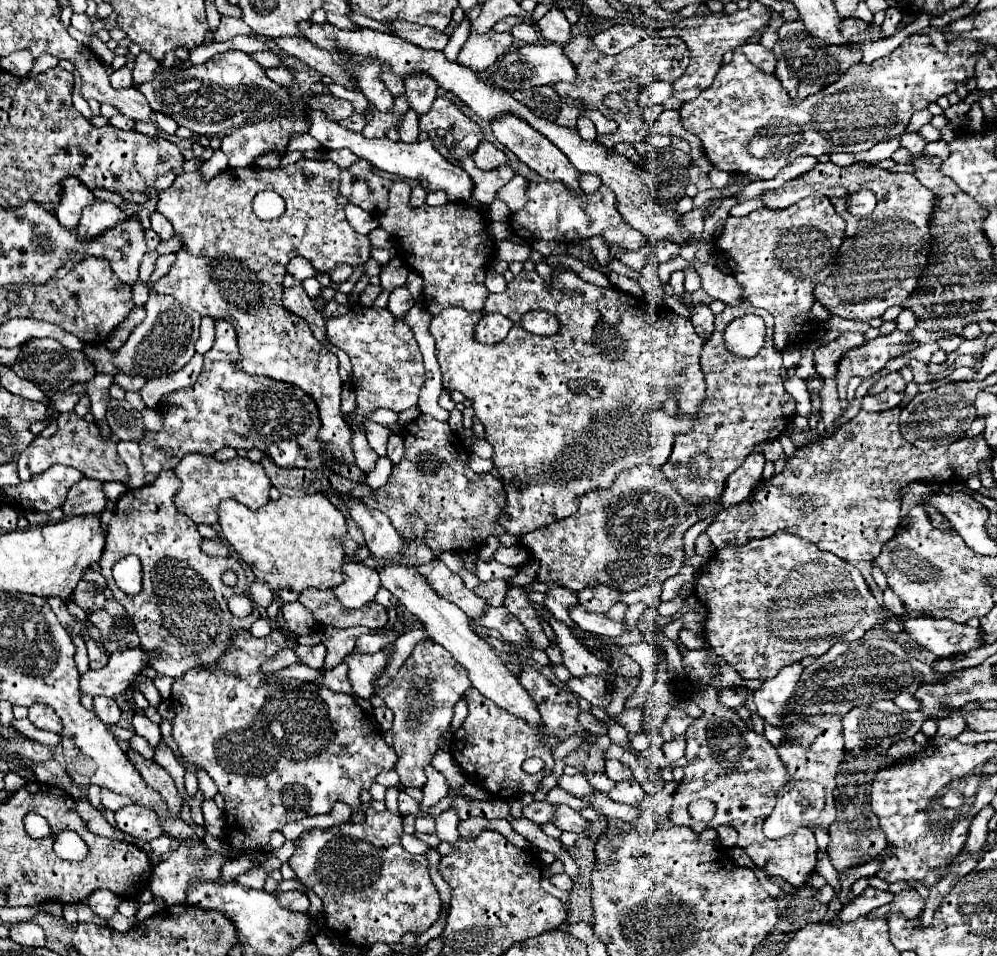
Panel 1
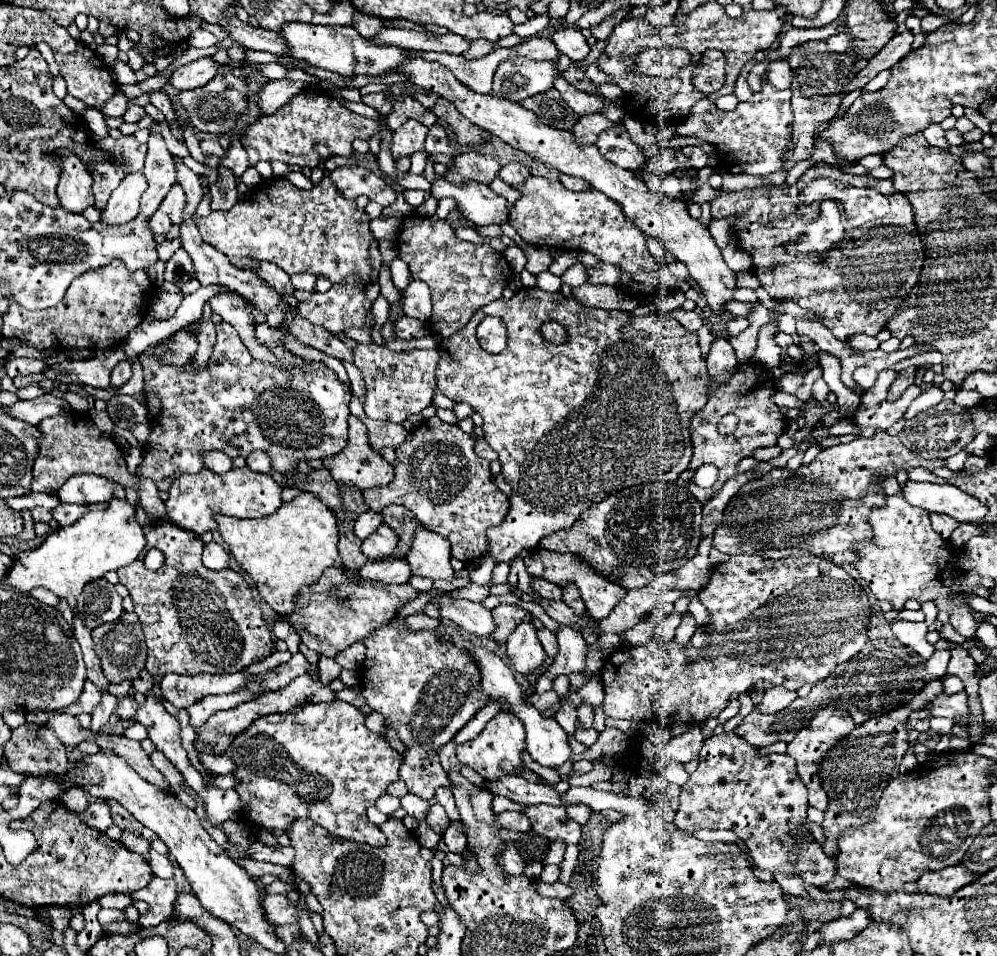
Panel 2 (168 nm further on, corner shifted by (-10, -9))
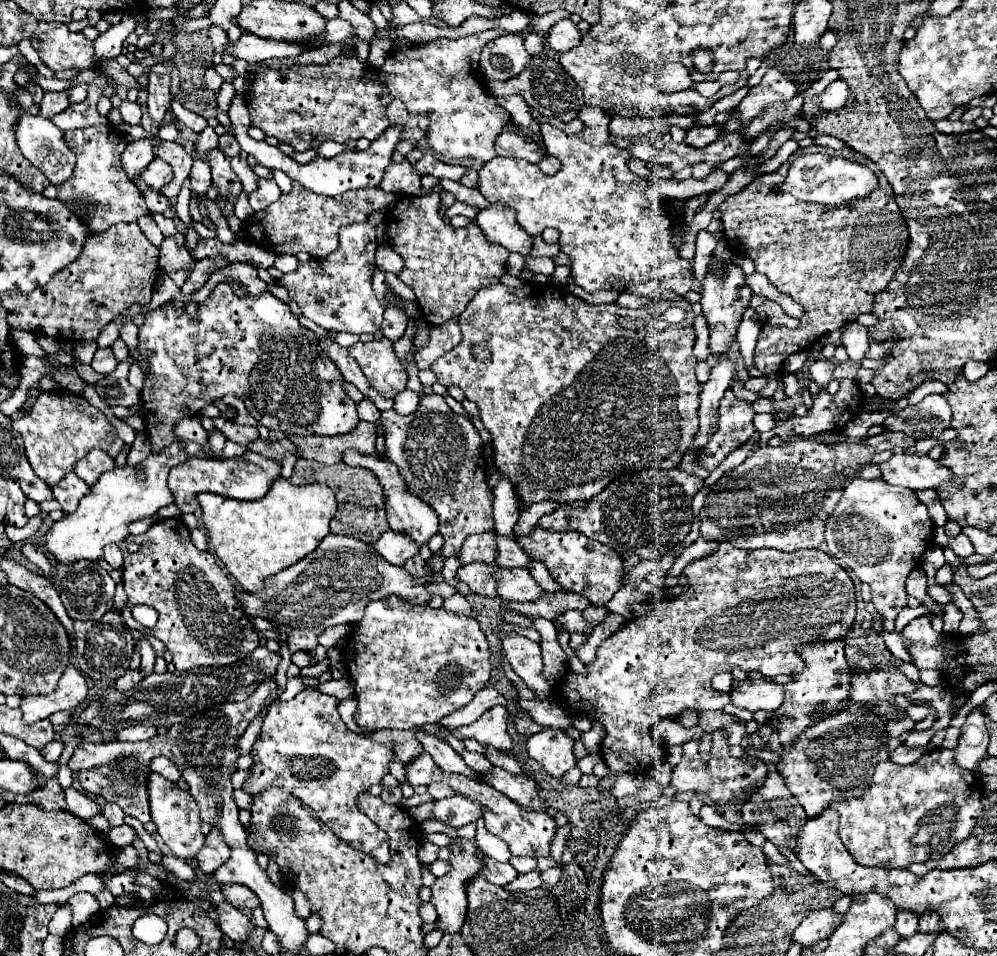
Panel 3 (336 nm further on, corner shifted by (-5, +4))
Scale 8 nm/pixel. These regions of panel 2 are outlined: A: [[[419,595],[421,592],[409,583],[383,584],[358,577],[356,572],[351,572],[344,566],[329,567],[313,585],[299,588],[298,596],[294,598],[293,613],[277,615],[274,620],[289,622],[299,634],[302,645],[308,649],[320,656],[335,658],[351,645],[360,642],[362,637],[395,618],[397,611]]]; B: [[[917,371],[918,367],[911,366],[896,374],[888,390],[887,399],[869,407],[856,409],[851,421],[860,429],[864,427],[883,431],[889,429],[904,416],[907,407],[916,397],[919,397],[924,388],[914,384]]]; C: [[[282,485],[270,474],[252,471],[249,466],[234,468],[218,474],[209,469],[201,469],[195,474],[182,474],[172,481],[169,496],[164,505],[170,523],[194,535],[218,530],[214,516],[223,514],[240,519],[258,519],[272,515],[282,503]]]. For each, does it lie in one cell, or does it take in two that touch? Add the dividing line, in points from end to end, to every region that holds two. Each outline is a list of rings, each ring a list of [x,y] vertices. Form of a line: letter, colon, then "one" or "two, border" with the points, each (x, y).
A: one
B: two, border (913, 384), (898, 398), (891, 401), (886, 400)
C: one

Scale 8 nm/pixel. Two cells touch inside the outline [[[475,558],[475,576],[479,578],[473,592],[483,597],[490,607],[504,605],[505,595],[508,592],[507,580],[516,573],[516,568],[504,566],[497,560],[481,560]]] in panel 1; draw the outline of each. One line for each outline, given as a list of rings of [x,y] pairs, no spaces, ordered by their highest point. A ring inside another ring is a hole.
[[[479,556],[475,558],[475,576],[479,581],[490,581],[496,578],[511,579],[516,573],[516,568],[504,566],[497,560],[481,560]]]
[[[496,578],[490,581],[478,581],[473,592],[483,597],[490,604],[490,607],[504,605],[505,595],[508,592],[508,579]]]

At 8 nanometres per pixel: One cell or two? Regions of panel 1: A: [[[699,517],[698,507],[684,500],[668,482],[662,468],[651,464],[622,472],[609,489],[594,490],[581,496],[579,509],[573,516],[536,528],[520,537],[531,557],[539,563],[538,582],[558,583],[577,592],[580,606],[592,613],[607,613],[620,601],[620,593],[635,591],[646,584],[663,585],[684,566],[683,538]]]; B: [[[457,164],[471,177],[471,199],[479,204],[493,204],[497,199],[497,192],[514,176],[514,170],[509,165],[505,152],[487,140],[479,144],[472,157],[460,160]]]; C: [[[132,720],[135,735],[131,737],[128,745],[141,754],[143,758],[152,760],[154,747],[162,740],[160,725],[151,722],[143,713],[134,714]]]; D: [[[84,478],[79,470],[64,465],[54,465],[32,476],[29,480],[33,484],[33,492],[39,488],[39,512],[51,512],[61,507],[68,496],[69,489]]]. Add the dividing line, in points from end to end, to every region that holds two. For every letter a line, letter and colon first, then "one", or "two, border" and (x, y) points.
A: two, border (578, 593), (583, 587), (593, 587), (599, 584), (608, 585), (619, 593)
B: two, border (472, 157), (474, 164), (484, 170), (505, 164), (508, 165)
C: two, border (135, 734), (142, 735), (154, 746)
D: one

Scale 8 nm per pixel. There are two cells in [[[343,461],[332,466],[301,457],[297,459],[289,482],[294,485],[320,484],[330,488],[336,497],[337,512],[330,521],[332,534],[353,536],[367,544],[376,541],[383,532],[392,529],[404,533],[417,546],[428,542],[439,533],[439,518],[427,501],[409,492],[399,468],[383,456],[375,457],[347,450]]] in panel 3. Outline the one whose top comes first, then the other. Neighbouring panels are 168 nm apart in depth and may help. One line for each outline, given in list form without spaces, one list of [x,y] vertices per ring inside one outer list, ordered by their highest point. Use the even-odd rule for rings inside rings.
[[[347,450],[343,454],[343,461],[351,467],[363,467],[373,472],[380,481],[382,489],[384,489],[386,516],[389,529],[394,532],[404,533],[416,543],[417,546],[428,544],[428,542],[439,533],[439,518],[436,512],[432,510],[431,505],[427,501],[420,500],[415,493],[409,492],[407,485],[404,483],[403,477],[399,474],[399,468],[392,461],[385,460],[383,456],[375,457],[359,454],[356,450]]]
[[[301,457],[297,459],[294,473],[292,473],[289,482],[294,485],[325,485],[334,492],[337,501],[337,512],[330,521],[332,534],[353,536],[358,540],[371,544],[389,529],[384,489],[380,485],[380,481],[377,480],[377,476],[366,468],[351,467],[349,464],[345,464],[344,461],[326,466],[326,464]]]

